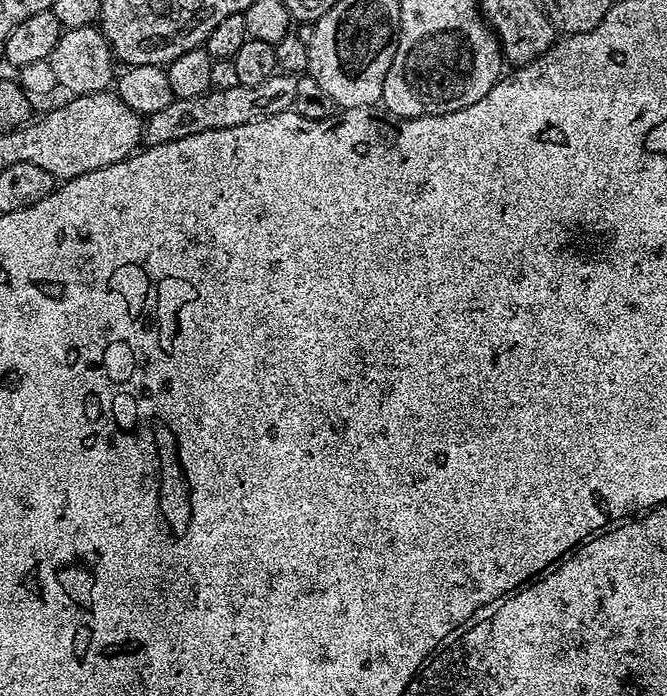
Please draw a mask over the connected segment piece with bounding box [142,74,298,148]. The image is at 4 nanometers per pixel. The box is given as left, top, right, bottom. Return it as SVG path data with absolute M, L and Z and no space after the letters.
M277 74L258 82L258 86L230 86L230 90L213 88L211 92L198 98L173 99L166 110L158 110L144 120L142 144L144 148L153 148L178 138L190 138L190 134L202 134L206 130L226 130L242 126L246 122L261 120L274 114L289 111L294 102L298 82L292 74Z

